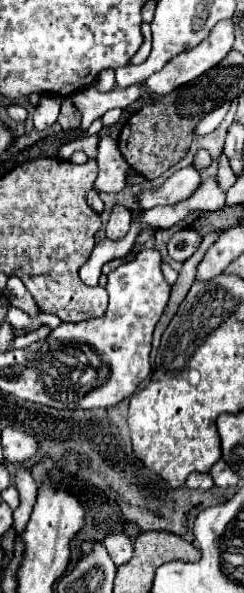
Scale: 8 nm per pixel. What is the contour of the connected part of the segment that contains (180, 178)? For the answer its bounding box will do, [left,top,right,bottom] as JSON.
[137,166,201,210]

